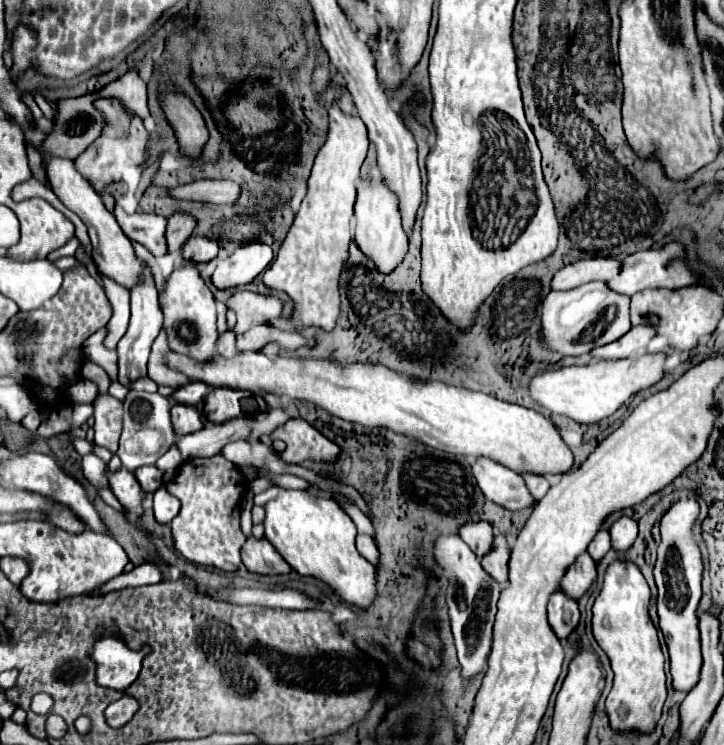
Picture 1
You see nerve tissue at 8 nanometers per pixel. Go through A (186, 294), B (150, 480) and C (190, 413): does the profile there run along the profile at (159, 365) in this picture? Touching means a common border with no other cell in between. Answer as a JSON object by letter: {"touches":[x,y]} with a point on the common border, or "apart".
{"A":{"touches":[167,338]},"B":"apart","C":"apart"}

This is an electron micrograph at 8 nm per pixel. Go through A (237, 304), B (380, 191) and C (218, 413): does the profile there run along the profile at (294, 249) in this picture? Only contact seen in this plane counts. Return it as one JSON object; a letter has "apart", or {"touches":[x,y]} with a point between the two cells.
{"A":{"touches":[272,318]},"B":{"touches":[355,192]},"C":"apart"}

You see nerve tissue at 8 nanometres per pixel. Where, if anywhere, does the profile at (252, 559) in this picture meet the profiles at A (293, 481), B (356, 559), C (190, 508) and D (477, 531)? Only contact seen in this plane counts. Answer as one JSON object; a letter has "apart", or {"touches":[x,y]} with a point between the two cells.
{"A":"apart","B":{"touches":[279,553]},"C":{"touches":[239,553]},"D":"apart"}

